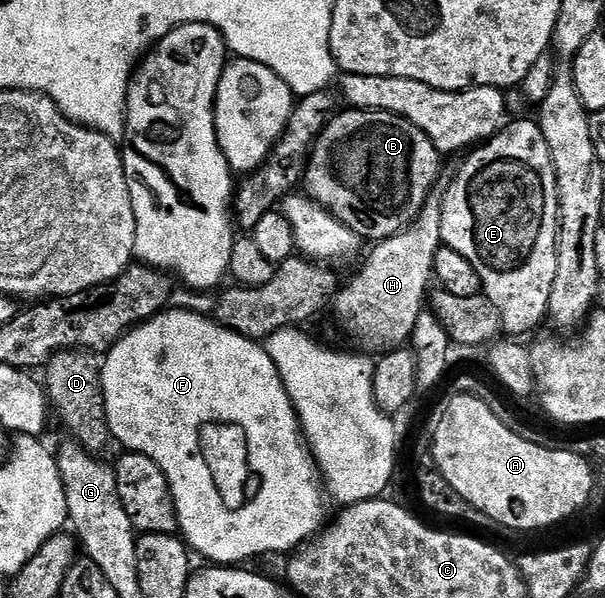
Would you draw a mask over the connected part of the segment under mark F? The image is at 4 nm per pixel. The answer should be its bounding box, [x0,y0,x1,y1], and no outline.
[101,307,328,567]

